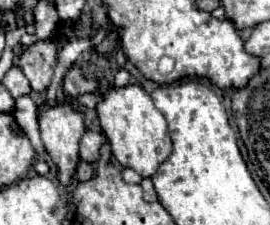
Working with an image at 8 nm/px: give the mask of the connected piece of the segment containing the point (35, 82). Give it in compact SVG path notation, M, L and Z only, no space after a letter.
M40 40L20 56L20 68L30 80L34 92L42 92L50 86L56 56L58 56L58 46L54 40Z

